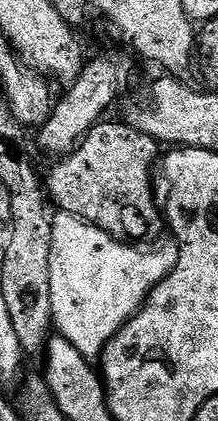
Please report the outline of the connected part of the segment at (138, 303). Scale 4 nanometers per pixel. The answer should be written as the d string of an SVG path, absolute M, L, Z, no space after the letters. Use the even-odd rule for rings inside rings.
M61 211L53 214L54 222L52 223L52 315L54 316L52 325L61 336L68 339L68 343L72 343L72 347L76 347L76 351L80 351L80 355L84 355L88 359L98 359L106 350L113 337L138 314L138 310L146 304L146 296L155 289L158 284L165 279L176 266L178 266L178 246L170 243L170 245L162 245L158 249L158 253L149 253L146 247L139 247L134 243L125 241L115 241L112 235L108 235L102 229L97 229L95 225L90 225L87 221L81 221L76 215L64 213Z

